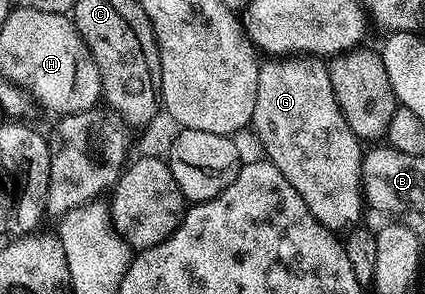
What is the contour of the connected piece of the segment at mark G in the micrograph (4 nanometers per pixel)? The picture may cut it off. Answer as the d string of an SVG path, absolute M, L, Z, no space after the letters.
M287 55L282 59L267 59L259 66L257 75L257 99L251 116L251 125L263 144L266 160L289 179L289 187L305 199L305 207L321 224L332 231L348 230L365 210L365 202L359 183L359 171L363 163L364 146L357 135L345 123L337 95L333 95L333 83L329 83L327 61L315 55Z

